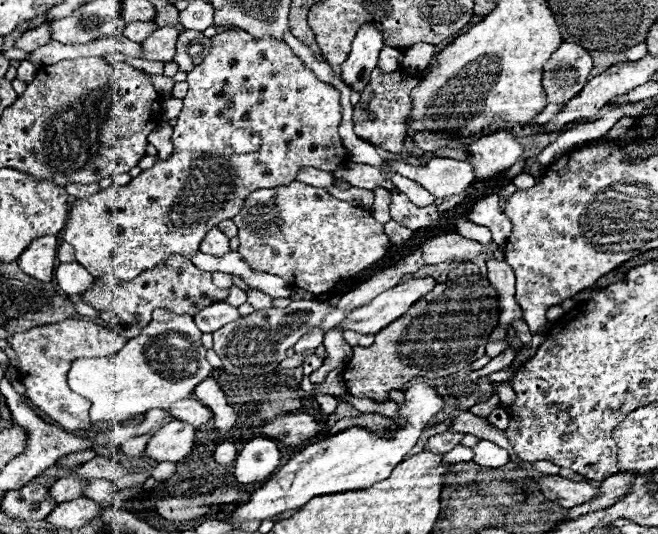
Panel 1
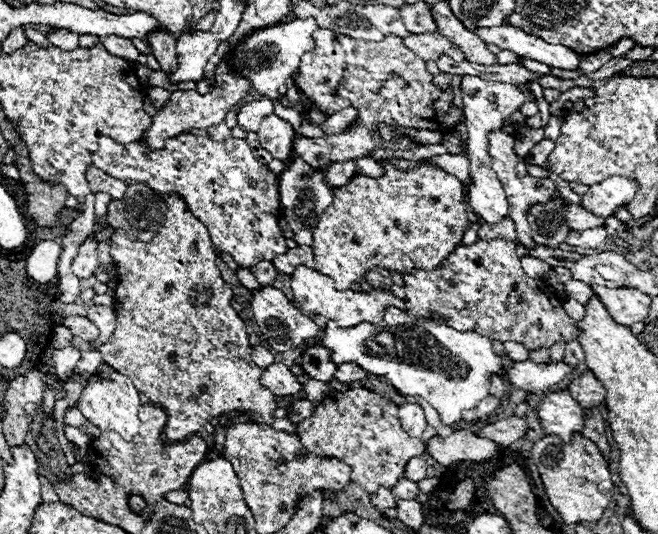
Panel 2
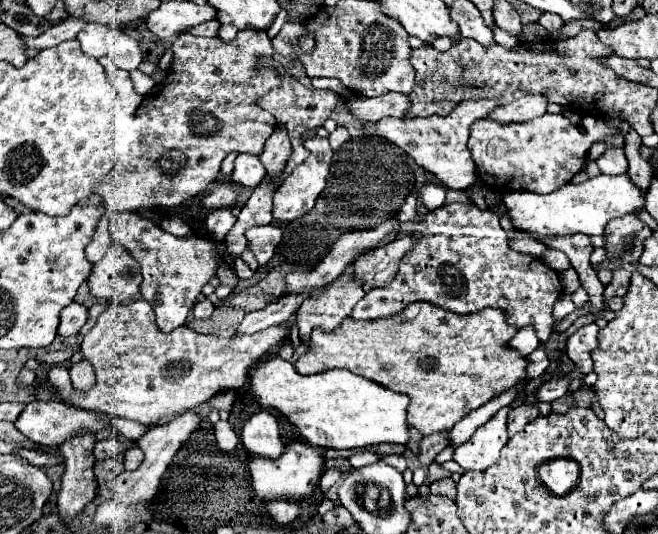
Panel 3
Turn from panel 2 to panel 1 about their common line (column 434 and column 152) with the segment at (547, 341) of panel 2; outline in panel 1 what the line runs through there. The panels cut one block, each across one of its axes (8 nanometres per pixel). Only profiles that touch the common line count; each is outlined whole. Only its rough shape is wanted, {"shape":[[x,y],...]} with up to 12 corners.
{"shape":[[188,258],[126,282],[94,280],[80,296],[130,340],[156,308],[194,316],[226,300]]}

